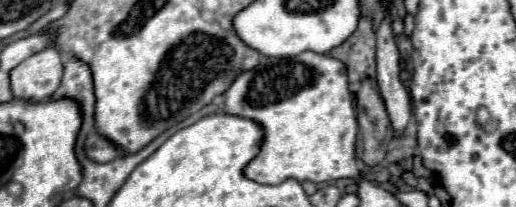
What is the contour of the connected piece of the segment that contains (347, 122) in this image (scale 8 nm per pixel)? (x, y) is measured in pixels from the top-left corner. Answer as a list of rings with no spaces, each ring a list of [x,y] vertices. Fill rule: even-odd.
[[[301,52],[299,56],[293,56],[293,58],[267,58],[263,56],[261,62],[265,62],[267,66],[265,68],[253,68],[253,70],[245,70],[241,72],[235,82],[225,90],[223,94],[223,104],[225,104],[225,114],[231,114],[231,116],[241,116],[241,118],[249,118],[253,122],[257,122],[263,130],[263,142],[261,142],[261,150],[259,154],[245,166],[243,174],[253,180],[253,182],[259,182],[259,184],[281,184],[285,180],[297,180],[297,182],[305,182],[305,180],[311,180],[315,184],[321,184],[321,182],[333,182],[333,180],[339,180],[339,178],[359,178],[359,168],[357,168],[357,160],[355,160],[355,140],[357,140],[357,118],[355,118],[355,110],[353,110],[353,102],[351,102],[351,94],[349,94],[349,84],[347,84],[347,70],[345,70],[345,64],[341,60],[335,60],[327,54],[317,54],[317,52]]]

